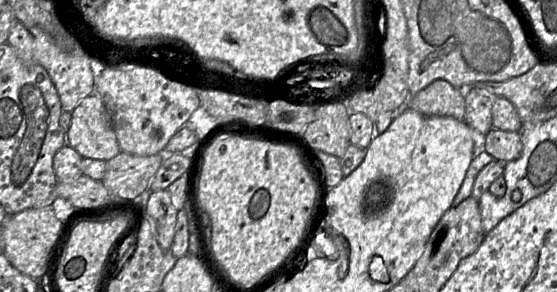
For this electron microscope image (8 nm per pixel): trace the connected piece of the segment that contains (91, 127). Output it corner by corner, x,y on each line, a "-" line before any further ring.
98,94
87,96
72,111
66,144
83,158
108,161
121,152
109,112

